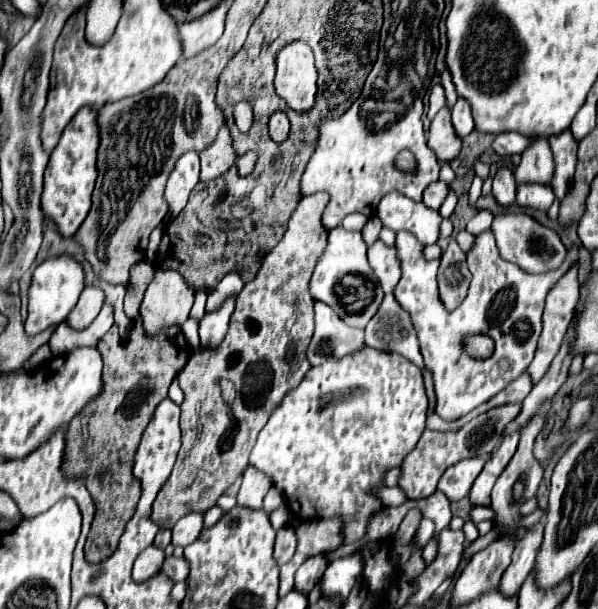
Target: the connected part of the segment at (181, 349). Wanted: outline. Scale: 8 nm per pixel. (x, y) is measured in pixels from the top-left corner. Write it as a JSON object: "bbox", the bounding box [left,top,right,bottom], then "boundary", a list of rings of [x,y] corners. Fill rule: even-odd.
{"bbox":[63,262,189,564],"boundary":[[[141,262],[133,266],[131,286],[125,294],[125,314],[129,320],[133,320],[131,336],[127,342],[121,342],[117,326],[113,324],[111,330],[99,340],[97,350],[101,352],[105,364],[103,392],[87,402],[87,406],[71,420],[67,428],[63,468],[69,476],[85,476],[91,498],[95,502],[95,518],[85,542],[85,558],[91,564],[103,562],[115,552],[121,534],[137,508],[141,486],[139,480],[131,474],[133,454],[155,408],[163,398],[167,398],[167,390],[173,378],[189,358],[189,344],[183,332],[179,334],[177,326],[159,330],[157,334],[147,334],[141,324],[139,306],[151,280],[153,268],[149,264]]]}

